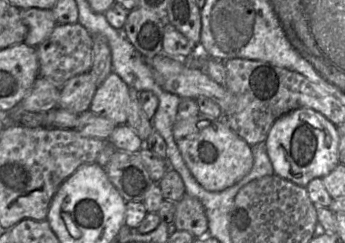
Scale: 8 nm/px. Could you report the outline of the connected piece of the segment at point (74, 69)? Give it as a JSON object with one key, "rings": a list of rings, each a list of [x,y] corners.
{"rings":[[[57,24],[52,33],[36,47],[39,60],[39,76],[43,76],[61,88],[74,76],[89,72],[93,63],[93,40],[81,24]]]}

